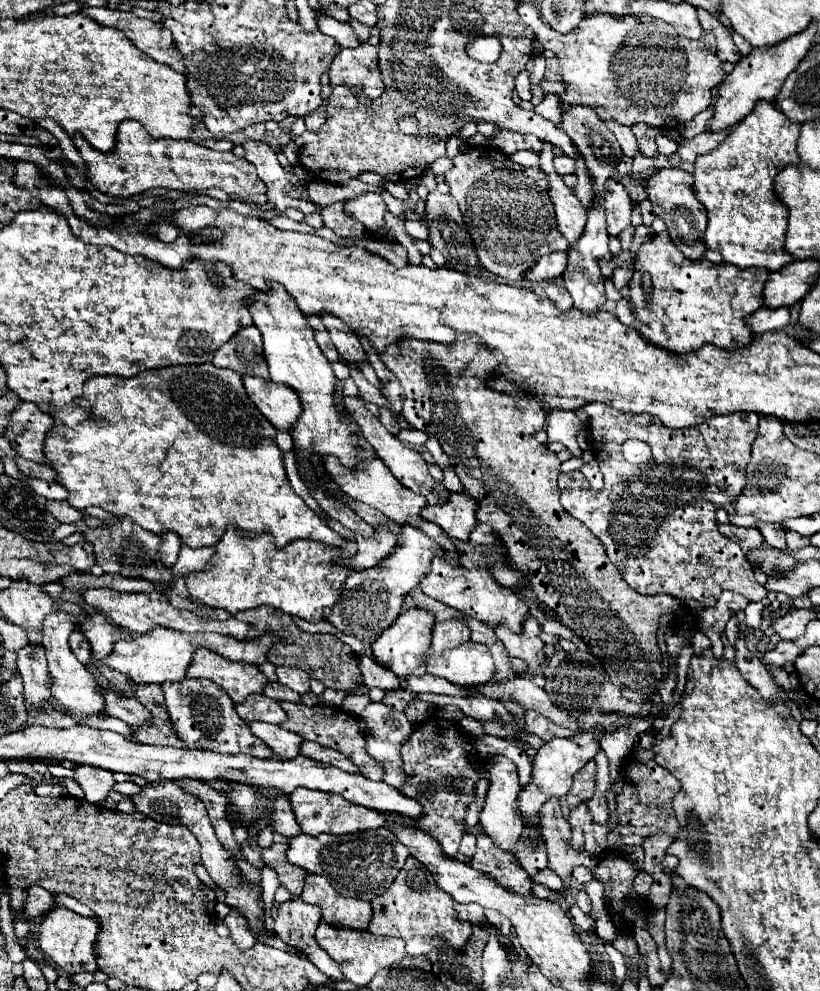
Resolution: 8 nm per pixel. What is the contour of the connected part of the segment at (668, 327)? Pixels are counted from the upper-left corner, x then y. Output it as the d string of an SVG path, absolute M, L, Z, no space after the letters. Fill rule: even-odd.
M659 233L637 251L635 273L629 283L629 303L633 303L635 309L631 311L629 303L621 299L617 301L615 315L621 323L637 329L645 341L673 353L691 353L705 343L713 343L717 347L745 347L753 339L753 333L745 325L745 317L763 307L761 293L767 277L769 271L759 267L737 269L729 263L715 265L711 261L689 261L673 245L667 233ZM643 271L651 275L653 293L649 303L641 289Z

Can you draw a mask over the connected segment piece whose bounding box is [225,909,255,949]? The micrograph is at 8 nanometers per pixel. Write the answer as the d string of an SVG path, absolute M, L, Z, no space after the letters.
M231 909L231 913L225 917L225 925L229 927L231 937L239 949L251 949L253 947L255 935L249 933L249 925L247 925L245 917L241 917L241 913L237 913L237 909Z

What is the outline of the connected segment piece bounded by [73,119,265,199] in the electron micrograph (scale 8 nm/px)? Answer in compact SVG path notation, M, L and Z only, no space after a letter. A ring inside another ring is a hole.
M123 121L117 129L117 139L115 139L115 147L111 153L99 153L97 149L93 149L81 135L73 137L73 145L79 149L85 165L87 165L87 177L89 181L105 195L109 197L129 197L129 195L143 195L149 189L175 189L175 191L205 191L209 187L221 187L223 191L227 191L229 195L237 195L239 199L247 199L259 193L265 193L265 183L257 177L253 165L249 161L245 161L243 157L235 157L231 151L229 153L219 153L213 149L207 149L203 145L191 143L191 141L175 141L175 139L153 139L149 135L143 133L143 125L139 121Z

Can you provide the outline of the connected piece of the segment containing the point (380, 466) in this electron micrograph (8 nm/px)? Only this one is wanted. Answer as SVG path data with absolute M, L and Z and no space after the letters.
M377 455L373 457L373 461L365 461L365 465L357 465L357 469L343 467L335 457L325 457L323 467L325 467L325 471L329 473L329 477L333 477L333 481L339 485L339 489L341 489L345 495L349 495L349 497L353 497L353 499L357 499L357 501L361 501L361 503L367 503L367 505L379 509L383 515L391 517L391 519L393 519L395 523L399 523L399 525L405 525L405 523L415 525L417 529L421 529L423 533L427 533L431 539L435 539L435 541L441 545L441 549L443 549L449 557L455 557L455 555L457 555L455 545L449 541L449 537L445 535L445 531L443 531L439 525L429 523L429 521L423 521L423 519L419 517L421 509L423 509L425 503L427 503L425 497L421 497L421 495L409 491L407 487L403 487L403 485L393 477L393 473L389 471L389 467L387 467Z

